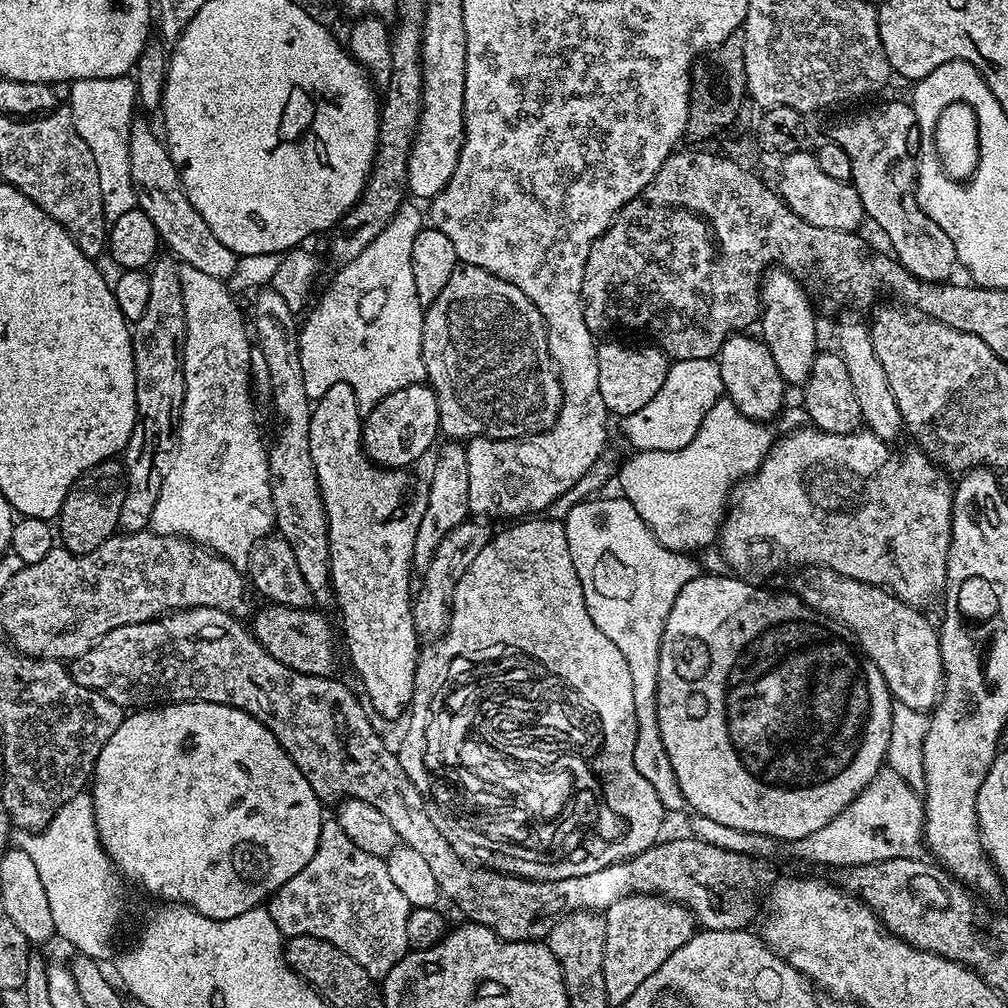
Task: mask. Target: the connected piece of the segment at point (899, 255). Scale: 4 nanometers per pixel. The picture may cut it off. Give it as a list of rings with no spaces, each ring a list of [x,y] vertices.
[[[907,99],[888,100],[838,121],[830,140],[850,154],[850,183],[862,202],[865,217],[884,231],[891,255],[919,280],[938,284],[951,277],[948,275],[958,261],[950,234],[931,220],[916,201],[917,157],[914,152],[912,156],[912,132],[914,136],[916,131],[911,103]]]

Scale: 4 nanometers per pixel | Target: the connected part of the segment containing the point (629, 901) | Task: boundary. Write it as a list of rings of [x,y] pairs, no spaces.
[[[623,896],[618,902],[614,902],[614,906],[607,908],[603,918],[606,922],[606,946],[602,958],[602,978],[606,978],[606,998],[612,1006],[619,1006],[622,1002],[626,1002],[626,998],[630,998],[630,994],[634,994],[634,990],[638,990],[638,986],[646,982],[646,978],[650,978],[650,974],[654,974],[654,970],[658,970],[658,966],[662,966],[662,962],[666,962],[666,958],[670,958],[670,954],[674,954],[674,950],[678,950],[678,946],[682,946],[689,940],[698,928],[696,918],[690,909],[684,904],[677,904],[674,900],[665,900],[663,896]]]

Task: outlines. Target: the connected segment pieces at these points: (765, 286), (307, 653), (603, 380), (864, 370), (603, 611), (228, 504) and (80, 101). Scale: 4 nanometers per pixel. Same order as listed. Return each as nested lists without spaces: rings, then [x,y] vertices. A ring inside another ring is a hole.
[[[773,266],[764,273],[760,286],[759,335],[764,345],[774,354],[774,366],[782,374],[785,385],[803,385],[814,366],[818,351],[816,345],[816,316],[812,313],[812,304],[804,293],[805,285],[792,273],[779,266]]]
[[[269,603],[250,623],[252,637],[282,666],[298,670],[307,676],[332,676],[336,668],[336,640],[332,637],[332,624],[312,608],[291,608]]]
[[[597,343],[598,358],[598,390],[602,390],[602,402],[606,402],[609,413],[613,417],[623,418],[634,414],[634,410],[642,410],[654,394],[658,394],[662,382],[666,382],[666,374],[670,363],[664,351],[655,346],[635,348],[632,344]]]
[[[844,320],[836,328],[836,340],[840,343],[838,351],[842,362],[846,362],[846,371],[850,374],[850,386],[854,386],[854,398],[858,398],[863,427],[883,440],[895,442],[905,426],[898,402],[894,402],[894,390],[890,390],[890,382],[886,382],[886,370],[882,370],[882,362],[878,362],[878,354],[874,354],[869,325],[860,320]]]
[[[589,498],[583,500],[581,504],[576,504],[574,507],[567,509],[565,516],[568,517],[563,517],[562,520],[566,530],[566,546],[570,546],[570,559],[574,561],[574,570],[578,570],[578,582],[582,582],[582,594],[586,598],[586,610],[590,614],[590,618],[594,618],[594,626],[598,626],[598,630],[602,630],[602,634],[606,634],[606,638],[610,638],[610,642],[614,642],[614,646],[618,646],[622,658],[626,658],[626,667],[630,669],[630,682],[634,685],[634,716],[638,722],[638,738],[634,742],[634,766],[638,769],[638,774],[642,774],[642,778],[646,778],[646,782],[650,782],[654,794],[658,794],[658,802],[662,802],[665,813],[672,814],[672,812],[685,811],[686,805],[682,794],[682,786],[678,786],[678,774],[674,774],[674,766],[670,766],[670,754],[666,754],[666,746],[662,746],[662,734],[658,730],[658,702],[656,701],[656,695],[658,694],[658,662],[660,661],[660,643],[666,626],[666,618],[670,614],[682,586],[686,586],[686,582],[694,582],[694,578],[702,575],[702,568],[700,568],[698,561],[691,560],[691,555],[675,552],[659,544],[652,531],[646,526],[646,522],[642,522],[642,518],[638,518],[638,510],[634,510],[634,506],[630,506],[627,499],[600,499]]]
[[[181,263],[180,282],[182,302],[186,306],[184,405],[180,411],[176,454],[172,458],[170,470],[164,475],[150,528],[163,536],[187,536],[211,552],[217,552],[235,568],[244,570],[248,567],[248,556],[256,543],[269,535],[276,526],[268,448],[260,441],[256,416],[252,413],[254,344],[246,327],[245,313],[244,316],[240,313],[236,305],[237,297],[229,291],[225,281]]]
[[[131,75],[114,78],[86,78],[73,80],[67,102],[72,111],[72,121],[82,134],[82,142],[90,146],[94,154],[94,166],[98,166],[98,186],[102,194],[104,217],[108,221],[122,218],[126,210],[137,207],[134,186],[130,178],[130,128],[134,110],[138,104],[136,82]]]

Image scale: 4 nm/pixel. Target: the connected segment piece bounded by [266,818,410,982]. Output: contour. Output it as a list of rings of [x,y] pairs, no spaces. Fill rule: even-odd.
[[[332,818],[325,819],[320,828],[314,858],[310,858],[290,882],[272,893],[266,907],[281,936],[322,938],[338,946],[342,954],[350,954],[350,958],[377,982],[383,981],[409,951],[406,918],[410,906],[406,894],[394,886],[390,870],[381,857],[366,854],[366,850],[358,850],[353,844],[342,843],[338,825]]]

